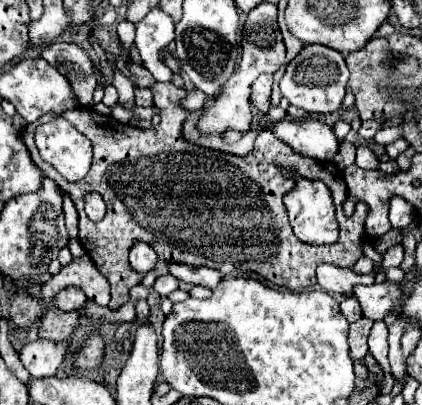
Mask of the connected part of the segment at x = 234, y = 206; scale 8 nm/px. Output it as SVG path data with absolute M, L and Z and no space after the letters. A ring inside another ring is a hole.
M156 82L151 88L154 105L161 109L162 122L154 130L140 130L136 126L122 124L114 120L112 116L98 114L94 108L74 108L64 112L64 118L70 120L76 130L80 130L94 146L94 158L92 158L92 168L86 174L86 178L78 182L68 182L64 180L52 164L44 162L36 146L34 146L34 130L43 123L55 118L54 114L48 113L40 117L24 128L20 134L32 162L48 176L52 178L74 202L78 214L80 214L80 244L84 246L86 254L92 258L100 274L110 282L112 286L112 300L110 308L116 310L122 304L130 300L130 288L140 284L144 280L144 274L136 272L130 262L128 262L128 252L132 242L144 240L148 242L158 258L164 258L166 262L182 262L190 266L208 266L224 276L252 276L264 282L266 286L276 286L276 288L288 288L288 290L304 290L316 284L316 268L318 264L336 264L344 268L352 268L356 260L362 256L362 238L364 234L364 218L366 218L366 206L362 206L358 218L346 218L342 212L342 200L346 200L346 184L342 180L342 172L330 162L314 162L308 160L306 156L298 156L298 152L292 152L288 144L278 140L270 130L262 130L256 136L254 142L254 152L248 156L234 156L234 154L224 154L218 150L202 148L198 144L192 144L184 138L182 134L182 124L184 120L192 114L182 106L182 100L186 98L186 90L176 88L173 83ZM284 170L288 172L298 172L302 178L308 180L322 180L328 188L334 188L334 206L336 206L336 216L340 224L340 238L338 242L330 246L308 246L300 242L286 216L286 208L282 204L284 192L288 192L294 186L292 176L284 176ZM88 192L98 192L102 200L106 202L106 216L100 222L92 222L86 212L84 212L84 196Z

